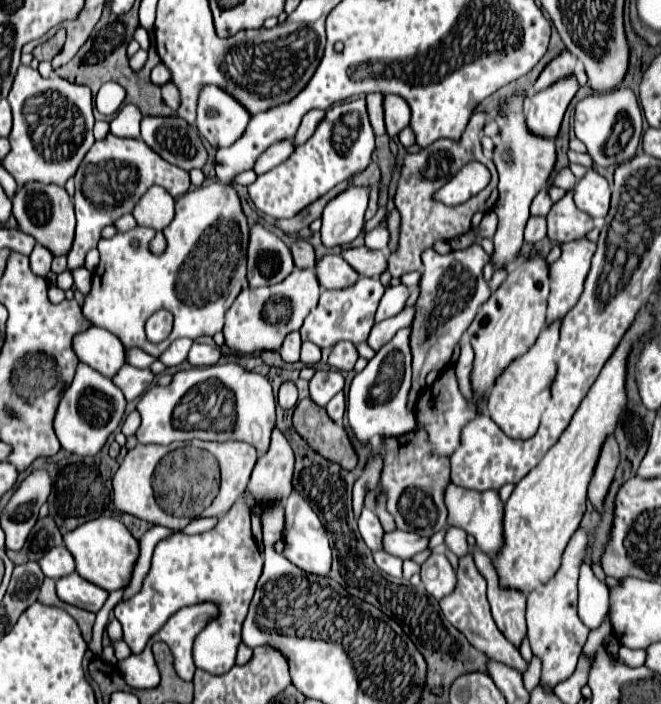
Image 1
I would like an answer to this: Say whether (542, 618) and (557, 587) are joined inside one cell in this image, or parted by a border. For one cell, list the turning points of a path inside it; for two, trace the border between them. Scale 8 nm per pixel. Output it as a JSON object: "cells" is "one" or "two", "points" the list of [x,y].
{"cells":"one","points":[[553,617]]}

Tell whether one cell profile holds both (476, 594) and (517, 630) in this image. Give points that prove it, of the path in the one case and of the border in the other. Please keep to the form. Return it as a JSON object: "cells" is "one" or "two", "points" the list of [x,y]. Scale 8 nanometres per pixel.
{"cells":"two","points":[[474,560],[477,571],[486,579],[487,599],[496,626],[512,644],[519,647]]}

